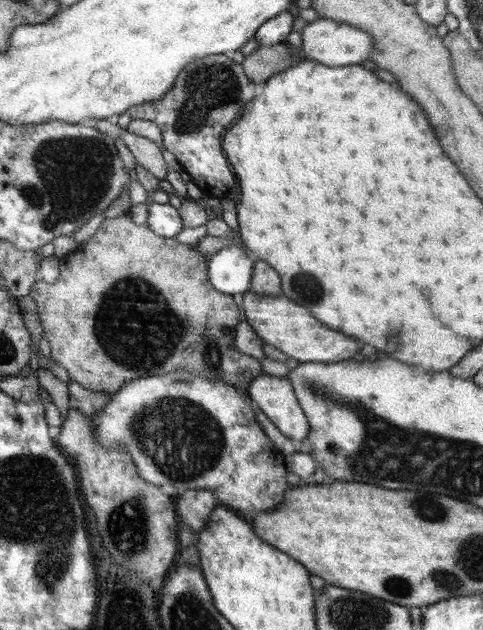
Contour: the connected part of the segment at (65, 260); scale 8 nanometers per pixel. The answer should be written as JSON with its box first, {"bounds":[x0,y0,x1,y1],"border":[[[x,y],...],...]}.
{"bounds":[30,213,264,395],"border":[[[129,213],[118,217],[105,219],[96,230],[94,235],[86,242],[82,243],[78,249],[60,258],[60,275],[53,284],[43,282],[42,279],[34,282],[30,290],[30,297],[37,303],[37,313],[42,321],[46,339],[52,350],[52,363],[62,366],[68,371],[70,381],[77,381],[81,386],[90,392],[108,392],[110,395],[117,393],[128,382],[143,377],[164,375],[176,370],[188,370],[192,374],[202,376],[209,380],[226,380],[236,388],[246,392],[250,383],[264,374],[262,365],[258,359],[250,355],[243,355],[237,346],[234,346],[234,329],[241,324],[245,311],[242,305],[236,303],[234,295],[226,295],[225,292],[218,291],[209,279],[208,260],[194,250],[192,245],[187,245],[176,240],[158,235],[150,230],[148,224],[137,225]]]}

